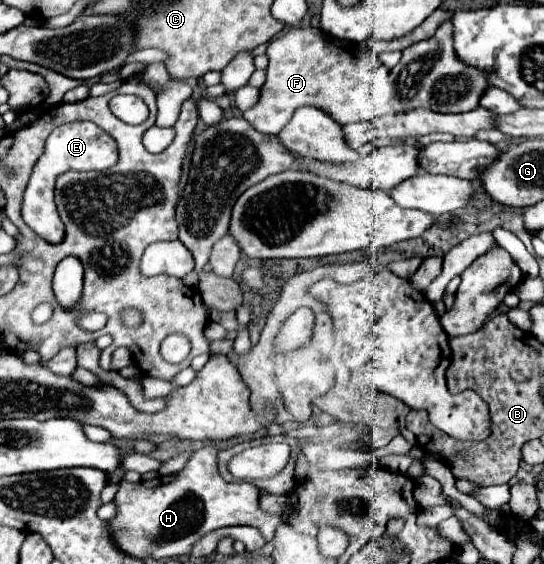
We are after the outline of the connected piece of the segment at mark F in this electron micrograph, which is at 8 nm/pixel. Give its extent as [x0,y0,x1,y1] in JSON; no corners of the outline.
[243,27,395,135]

